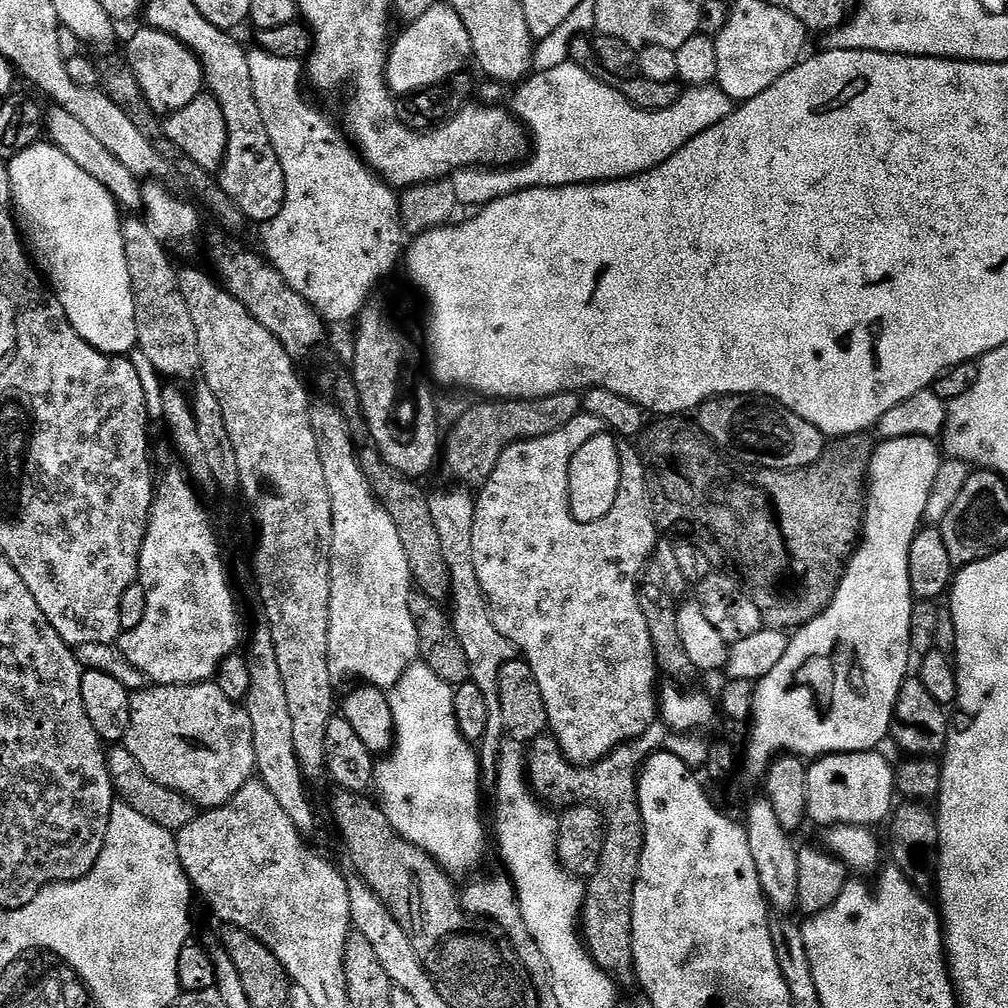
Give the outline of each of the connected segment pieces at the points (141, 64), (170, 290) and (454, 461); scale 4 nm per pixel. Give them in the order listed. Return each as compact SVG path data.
M140 26L128 40L126 59L130 70L136 75L144 101L157 114L182 110L182 106L190 106L190 102L194 102L194 98L198 98L198 94L205 91L204 71L199 58L170 34Z
M128 218L123 221L124 226L124 245L126 246L126 262L130 266L130 280L132 289L134 290L134 298L136 299L136 343L142 354L146 354L150 358L150 362L156 367L161 377L167 378L172 382L184 382L180 380L192 380L201 375L200 351L198 350L198 334L194 330L194 318L190 318L190 306L186 306L186 298L182 298L182 290L180 289L180 277L178 275L177 265L172 265L172 260L168 257L169 249L162 242L158 242L158 238L154 238L154 234L150 234L150 230L144 224L143 219Z
M559 392L553 396L547 396L546 398L538 398L537 400L498 400L495 398L489 399L487 402L476 402L473 408L468 408L460 417L456 420L456 425L452 428L452 433L447 433L446 439L442 444L442 464L445 464L448 467L448 472L450 475L456 479L456 482L459 482L464 486L472 486L468 484L476 484L475 486L483 485L485 480L490 478L490 474L494 474L494 466L498 466L498 458L502 458L504 451L511 446L511 444L517 444L519 440L533 440L534 438L542 438L546 434L554 434L562 426L566 426L575 418L575 416L581 415L582 412L582 396L579 392Z

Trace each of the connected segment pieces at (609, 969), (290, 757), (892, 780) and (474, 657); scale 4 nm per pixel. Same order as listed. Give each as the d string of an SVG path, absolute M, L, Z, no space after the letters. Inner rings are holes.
M545 734L533 740L526 752L528 783L541 801L549 805L557 804L552 806L560 810L579 804L595 805L597 811L603 813L604 849L597 872L586 884L582 939L596 965L621 985L633 983L634 980L632 903L644 845L644 823L640 813L640 799L636 793L642 756L632 748L635 747L631 743L619 744L609 756L596 764L581 766L571 764L564 757L557 740Z
M267 626L256 628L252 637L247 637L246 659L250 666L250 690L246 707L250 726L254 730L254 758L256 759L256 772L260 783L265 784L278 798L282 810L290 814L290 822L301 834L309 834L316 828L316 812L308 801L306 781L302 770L298 766L298 758L294 754L294 734L290 709L286 703L286 685L282 683L282 670L278 670L278 654L274 650L272 630Z
M873 750L871 752L833 752L831 756L822 756L813 759L811 763L808 764L808 773L806 774L806 806L808 807L807 819L811 820L821 820L824 826L835 826L837 824L853 824L854 826L862 826L863 828L872 828L877 826L876 824L883 825L885 821L891 817L894 811L894 799L897 795L896 790L896 774L894 771L894 764L891 764L886 757L883 756L883 751Z
M456 486L453 492L440 492L430 499L430 513L437 527L439 541L442 546L442 557L449 568L449 586L451 588L450 619L454 634L458 634L458 642L462 642L462 650L466 650L466 662L470 662L471 681L476 683L478 689L482 690L482 695L486 700L488 708L495 709L500 703L498 698L498 678L502 674L502 666L506 666L508 660L517 659L518 653L514 642L506 638L498 630L498 626L492 620L492 610L488 607L488 600L484 597L482 586L478 582L478 574L474 570L474 514L476 513L476 501L473 493L463 487Z

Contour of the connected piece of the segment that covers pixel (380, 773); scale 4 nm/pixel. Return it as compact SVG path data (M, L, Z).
M417 662L408 667L406 674L391 688L390 699L396 743L376 765L374 792L377 792L379 806L390 826L394 826L402 838L433 856L441 868L453 877L464 876L471 868L478 867L484 856L484 820L480 817L482 769L477 749L459 730L453 685L442 682L430 666Z

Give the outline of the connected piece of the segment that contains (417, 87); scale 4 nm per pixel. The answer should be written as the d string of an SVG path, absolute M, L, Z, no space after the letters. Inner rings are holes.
M436 2L426 14L416 21L409 23L400 37L391 41L388 49L388 87L396 94L411 94L420 92L424 88L433 88L452 79L458 72L465 71L467 60L473 59L470 34L466 34L466 26L462 18L446 2Z

